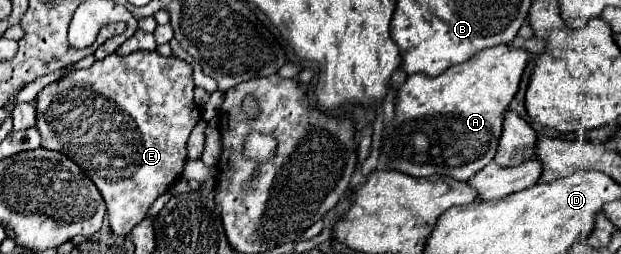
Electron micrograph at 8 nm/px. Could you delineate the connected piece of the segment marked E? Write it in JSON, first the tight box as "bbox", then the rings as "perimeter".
{"bbox":[37,51,201,235],"perimeter":[[[135,51],[129,55],[111,53],[95,61],[89,69],[71,71],[37,95],[41,147],[65,153],[87,173],[107,203],[107,219],[115,235],[129,235],[147,217],[153,201],[181,177],[189,133],[201,119],[201,109],[193,101],[193,87],[193,71],[187,61],[163,57],[157,51]]]}

